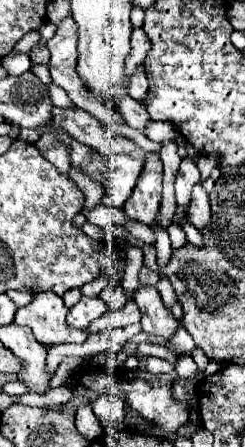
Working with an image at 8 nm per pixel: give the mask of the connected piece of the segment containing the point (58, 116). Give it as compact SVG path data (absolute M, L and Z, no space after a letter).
M52 108L51 123L55 127L69 132L77 142L95 148L109 160L113 160L117 154L129 154L129 156L135 156L141 160L147 158L147 152L141 150L133 140L119 136L119 134L109 136L105 132L103 124L81 108L73 108L73 110Z

